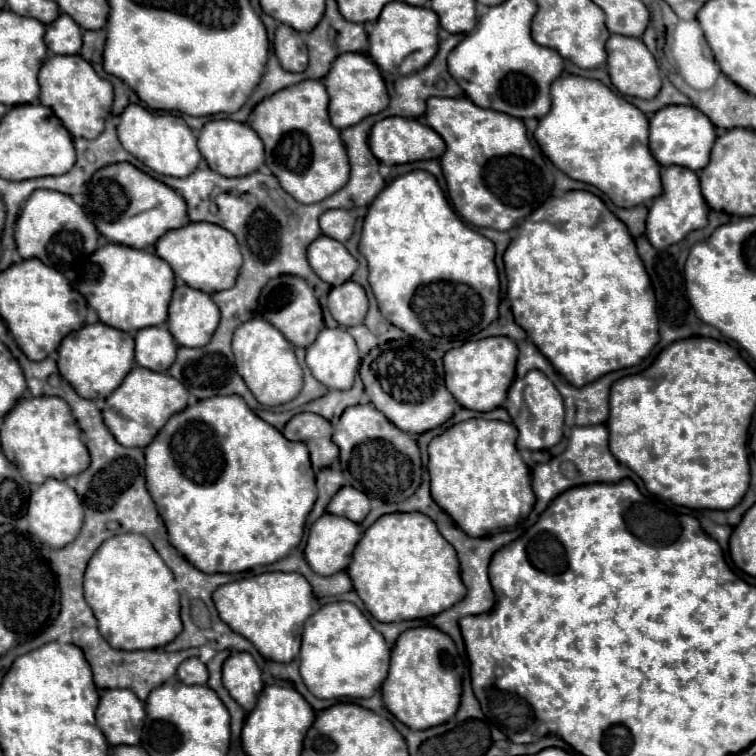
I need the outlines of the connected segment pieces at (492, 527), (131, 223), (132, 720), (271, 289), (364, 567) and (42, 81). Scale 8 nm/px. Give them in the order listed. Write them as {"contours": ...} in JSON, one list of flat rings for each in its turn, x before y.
{"contours":[[[473,418,447,428,429,442,431,496,469,536,491,536,513,528,535,504,531,472,517,452,515,438,513,424]],[[129,162,109,164,97,170,87,184,83,208,95,228,109,242,125,244,131,248,153,246,163,234,173,228,181,228,187,222,185,200,173,188,151,178]],[[115,688,103,692,97,706,97,726,111,746,139,744,143,720,145,706,131,690]],[[289,274,269,280,267,286,261,290,259,316,271,322,291,344,301,348,307,348,309,344,313,344,313,340,325,326,321,306,313,294,313,288,299,276,289,276]],[[421,512,385,514,373,522,355,546,347,574,365,608,379,622,429,618,465,596,453,546]],[[79,54,47,58,39,72,39,86,39,102,51,108,53,116,63,122,73,138,97,138,103,132,105,118,113,104,113,86,111,82,99,78,93,66]]]}

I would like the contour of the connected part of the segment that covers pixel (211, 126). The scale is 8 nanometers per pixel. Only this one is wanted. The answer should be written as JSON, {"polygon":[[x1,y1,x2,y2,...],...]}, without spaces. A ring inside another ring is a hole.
{"polygon":[[211,120,211,122,207,122,199,132,197,146,199,146,201,156,207,160,209,168,221,176,227,176,227,178,247,176,247,174,255,172,265,162,261,138,247,124,233,122,233,120]]}

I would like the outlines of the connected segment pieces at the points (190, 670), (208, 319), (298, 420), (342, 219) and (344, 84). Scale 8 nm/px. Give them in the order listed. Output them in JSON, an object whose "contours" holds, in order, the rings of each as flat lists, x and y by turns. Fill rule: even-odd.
{"contours":[[[187,658,179,664,177,678,183,684,207,684,207,668,197,658]],[[177,286,169,304,169,332,179,346,209,344,219,324,219,308,209,294]],[[297,414,283,428,283,436,291,442,303,442,309,448,312,468,318,472,325,466,331,466,339,452,331,440,333,426,329,430,329,422,317,414]],[[327,210,319,218,319,226,325,236,333,236,333,240,345,242,353,234,355,222,347,210]],[[347,52,345,56,337,56,329,74,323,78,323,84,329,94,331,124,339,130,361,122,365,116,379,114,389,104,389,96,387,96,387,88,381,78,381,72,373,64,373,60,369,60,369,56,365,56,365,54]]]}

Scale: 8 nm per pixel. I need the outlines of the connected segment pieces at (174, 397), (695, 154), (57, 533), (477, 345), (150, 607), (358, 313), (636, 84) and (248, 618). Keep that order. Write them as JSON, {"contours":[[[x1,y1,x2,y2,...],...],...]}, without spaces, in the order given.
{"contours":[[[135,366,125,376,121,386,105,400,103,422,109,432,117,436,119,444,125,444,127,448,145,448,153,440,153,436,165,426,169,416,181,412,187,406,187,398,189,392,185,392,185,386,179,380,173,380,173,376]],[[665,106,651,116,649,122,649,148,653,158,661,166,685,166,689,170,701,170,709,164,709,152,715,140,715,126,711,120,693,106]],[[49,478,45,484,41,484,37,490,31,492,29,508,27,508,27,520,29,520,29,532,43,544,51,548,63,548,65,544,73,542,79,534,79,528,83,524,83,508,77,500,77,494,73,488,69,488,65,482]],[[491,336,483,340,465,342,459,348,451,348,443,356,445,366,445,384,453,398,469,410,495,410,503,406,507,390,515,378,515,362,517,362,517,344,507,336]],[[119,534,105,540,91,556,85,570,85,600,91,606,101,636,115,650,151,650,163,648,183,630,179,618,179,592,175,588,173,572,155,552,153,544,141,534]],[[349,280,349,284,341,284,337,288,331,288,327,298,327,308,331,316,339,322,339,326,349,328,363,322,367,314,367,296,365,290]],[[611,36,605,44,607,50,607,72,613,82,613,86,623,94,623,96,633,96,633,98,643,98,649,100,653,98,659,88,661,88,661,70,653,58,653,54,645,48,641,38,627,38,627,36]],[[263,572,219,586,213,592,219,618,237,634,247,638,263,658,273,662,291,662,301,648,303,622,315,612,315,600,309,582,297,572]]]}

